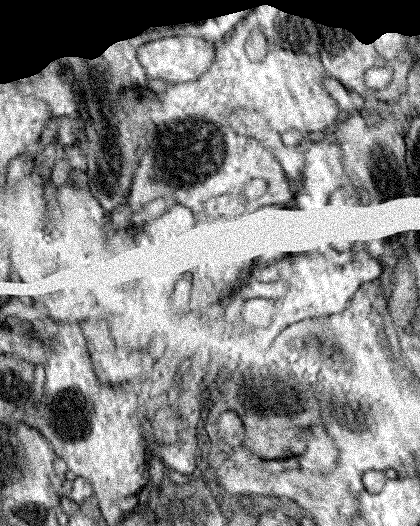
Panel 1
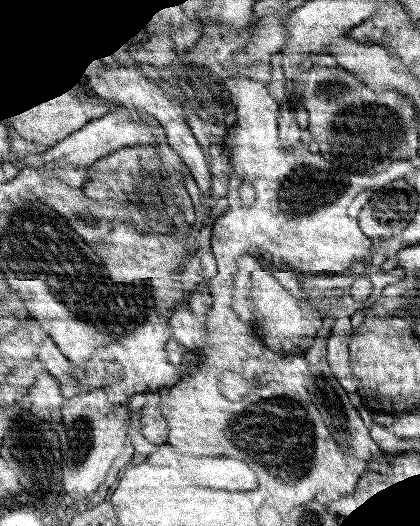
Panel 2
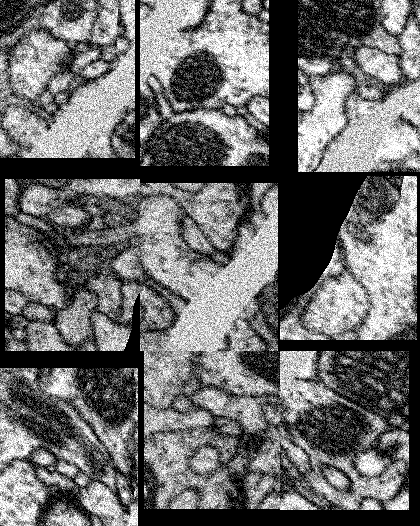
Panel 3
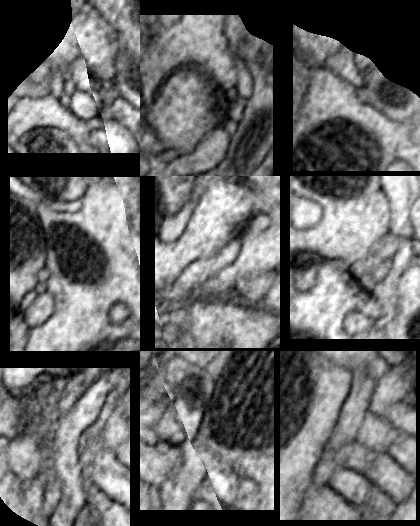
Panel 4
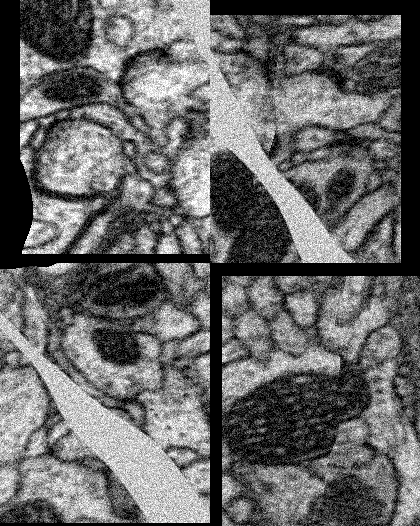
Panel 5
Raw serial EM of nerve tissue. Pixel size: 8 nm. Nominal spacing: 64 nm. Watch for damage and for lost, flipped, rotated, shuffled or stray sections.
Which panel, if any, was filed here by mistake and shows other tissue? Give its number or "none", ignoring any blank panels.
none

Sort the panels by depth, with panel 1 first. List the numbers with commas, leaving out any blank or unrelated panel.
1, 3, 4, 2, 5

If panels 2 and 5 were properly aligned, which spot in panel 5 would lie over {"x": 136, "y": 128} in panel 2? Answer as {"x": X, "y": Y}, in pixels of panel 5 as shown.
{"x": 408, "y": 517}

